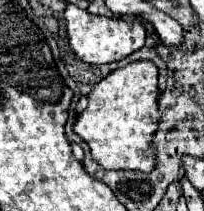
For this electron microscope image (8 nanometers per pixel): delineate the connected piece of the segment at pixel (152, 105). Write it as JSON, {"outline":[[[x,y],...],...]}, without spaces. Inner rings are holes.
{"outline":[[[149,60],[131,62],[93,86],[87,110],[77,116],[75,132],[89,144],[93,158],[105,170],[151,172],[157,164],[153,134],[157,132],[161,118],[157,102],[157,66]]]}

